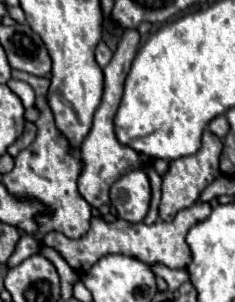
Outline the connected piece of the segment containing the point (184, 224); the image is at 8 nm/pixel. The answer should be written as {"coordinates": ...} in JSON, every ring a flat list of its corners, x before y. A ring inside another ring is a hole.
{"coordinates":[[196,202,196,204,192,204,190,208,180,210,174,220,170,220,170,222,158,220,158,222,154,222,152,226,146,226,144,222,132,224,132,222,126,222,126,220,120,220,120,218,118,218,116,222,108,224,108,222,104,222,102,218,92,218,90,230,88,230,82,238,78,238,78,240,66,238,66,236,60,234,60,232,48,232,48,234,42,238,42,242,44,242,48,248,56,250,56,252,70,264,70,268,76,270,78,274,88,272,88,270,92,268,92,264,96,264,96,262,98,262,102,256,106,256,106,254,132,256,132,258,142,260,142,262,148,264,148,266,152,266,154,262,162,262,162,264,166,264,168,268,178,270,178,268,186,268,188,262,190,262,190,250,188,250,186,240,184,240,186,234,188,234,188,230,190,230,196,222,208,218,210,210,212,210,212,208,208,206,208,202]]}

